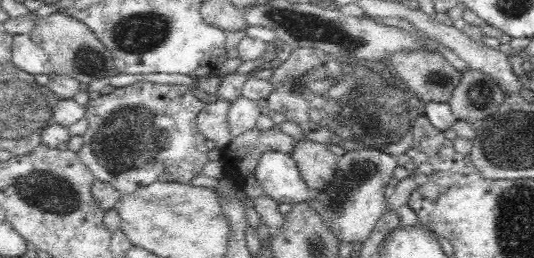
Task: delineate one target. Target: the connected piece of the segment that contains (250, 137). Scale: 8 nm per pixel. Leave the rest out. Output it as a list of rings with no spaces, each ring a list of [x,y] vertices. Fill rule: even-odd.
[[[276,124],[269,130],[250,128],[250,130],[231,138],[224,149],[225,154],[220,162],[224,167],[224,176],[235,184],[236,190],[244,193],[245,204],[248,208],[256,210],[255,198],[249,197],[243,188],[248,177],[255,178],[259,158],[270,151],[289,153],[294,148],[294,140],[295,138],[280,131]]]

